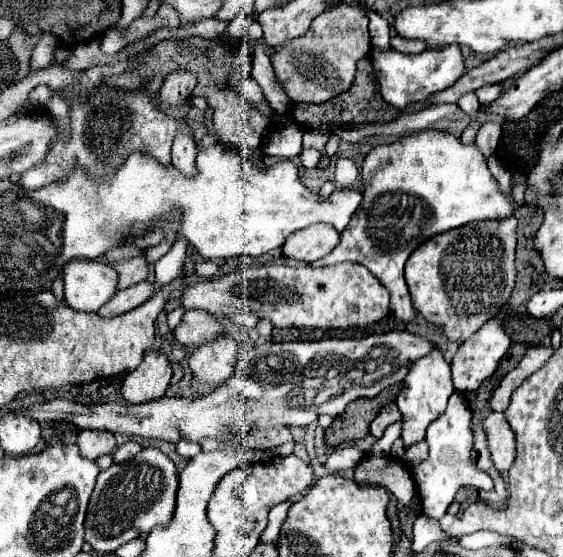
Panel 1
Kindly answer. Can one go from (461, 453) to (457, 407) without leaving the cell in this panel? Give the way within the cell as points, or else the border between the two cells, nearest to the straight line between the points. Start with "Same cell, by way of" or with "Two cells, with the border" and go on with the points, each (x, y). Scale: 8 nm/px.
Same cell, by way of (455, 430)

